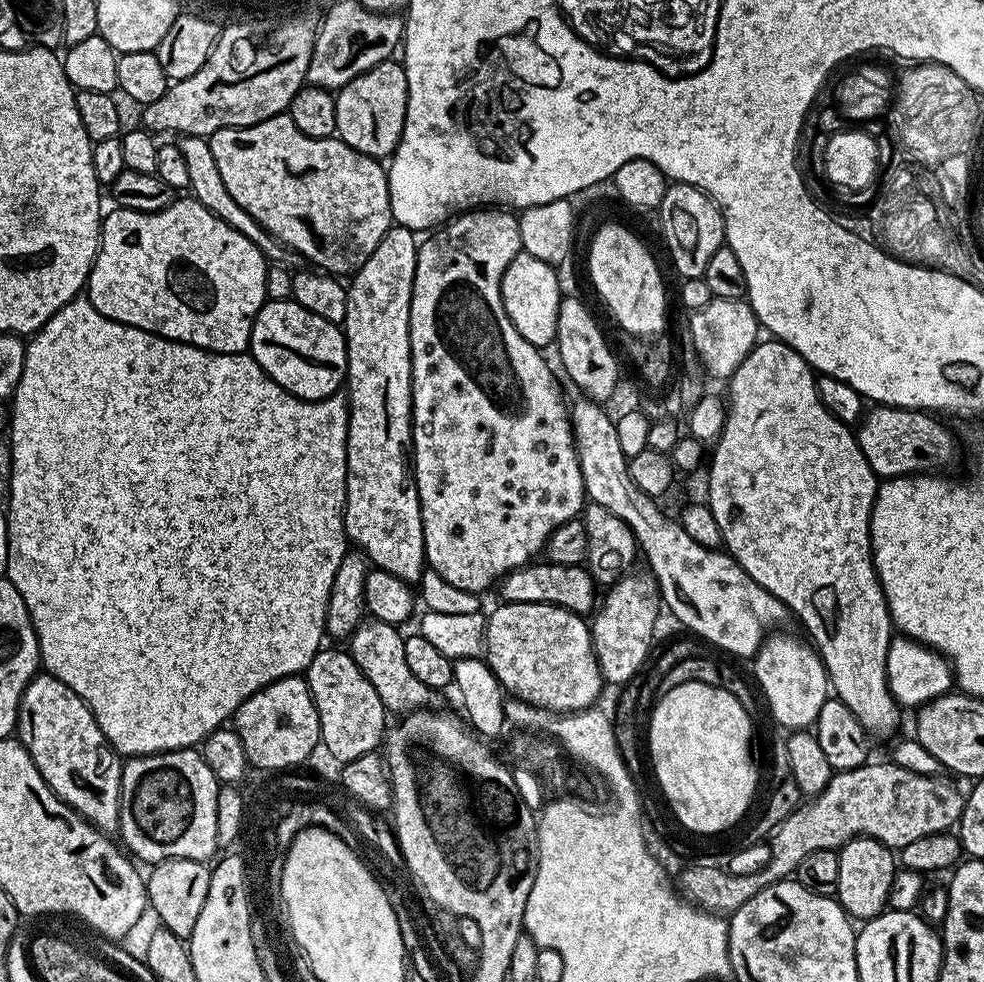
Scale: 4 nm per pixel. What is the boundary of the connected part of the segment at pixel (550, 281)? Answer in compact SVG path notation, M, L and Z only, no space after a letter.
M522 250L514 258L514 262L506 266L506 274L502 274L502 286L500 287L502 306L506 306L506 314L510 322L514 322L514 330L518 330L518 334L522 334L526 342L530 342L535 348L541 350L547 349L547 344L551 345L555 341L558 330L558 310L562 291L560 292L560 280L556 277L556 272L557 269L553 265L542 262L542 258L534 258L530 253Z

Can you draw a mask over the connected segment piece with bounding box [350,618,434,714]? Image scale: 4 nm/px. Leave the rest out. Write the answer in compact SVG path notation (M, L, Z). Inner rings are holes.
M365 619L350 637L350 653L358 669L369 680L371 686L378 692L387 711L394 714L407 714L413 710L424 710L434 696L433 689L424 685L416 677L410 666L406 666L406 650L404 636L401 629L394 624L387 624L381 620Z

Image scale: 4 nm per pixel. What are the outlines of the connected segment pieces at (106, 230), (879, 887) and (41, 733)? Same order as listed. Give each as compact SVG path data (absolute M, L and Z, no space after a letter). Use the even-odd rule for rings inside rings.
M194 198L187 199L173 199L172 204L160 212L139 212L119 206L113 207L113 212L109 216L107 213L102 220L100 248L96 251L96 260L93 262L88 275L86 298L106 318L141 328L147 332L153 332L167 340L193 344L199 348L205 348L208 352L247 353L252 342L252 324L256 321L258 310L266 303L264 295L266 261L264 255L258 250L258 246L254 246L254 242L250 242L250 238L246 238L242 234L238 234L238 230L226 226L226 222L222 222L214 213L206 210L206 206L202 206Z
M856 836L846 842L839 853L838 890L835 899L839 900L849 917L860 922L874 919L888 908L890 886L898 871L898 860L893 849L887 848L871 836Z
M37 673L20 699L16 732L43 780L60 798L101 832L112 834L119 829L122 758L102 734L93 712L70 686L48 673Z

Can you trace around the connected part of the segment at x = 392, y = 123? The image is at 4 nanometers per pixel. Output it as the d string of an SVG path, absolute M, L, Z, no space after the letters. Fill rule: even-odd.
M395 59L383 60L378 66L366 70L366 74L358 74L358 78L345 88L339 89L335 98L338 139L367 156L391 157L406 122L408 83L403 63Z

